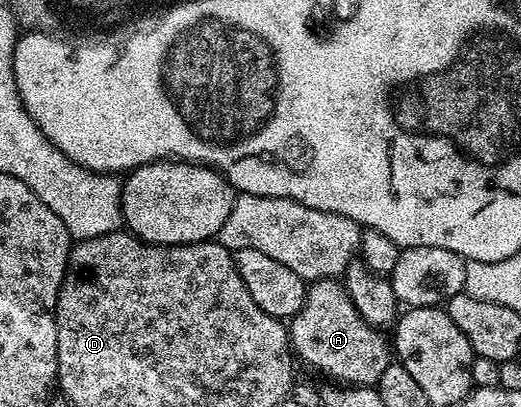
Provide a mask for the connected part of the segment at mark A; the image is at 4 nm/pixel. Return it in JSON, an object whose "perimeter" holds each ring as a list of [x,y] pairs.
{"perimeter":[[[340,280],[312,282],[305,291],[304,307],[287,328],[292,352],[334,382],[373,387],[391,364],[391,345],[386,334],[362,319]]]}

